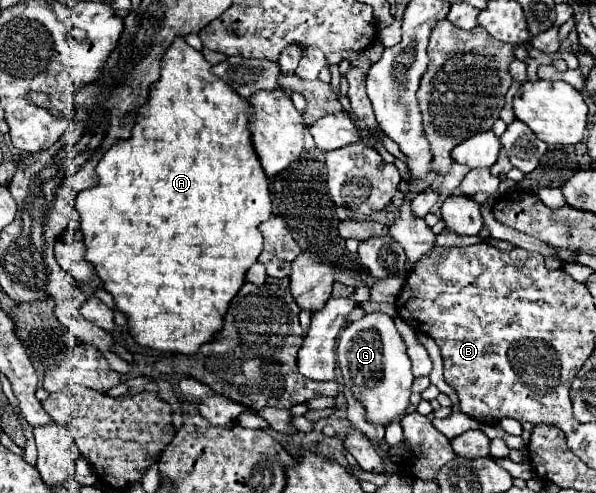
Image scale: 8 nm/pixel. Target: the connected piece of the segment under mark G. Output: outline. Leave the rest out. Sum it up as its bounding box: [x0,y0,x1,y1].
[337,312,413,426]

